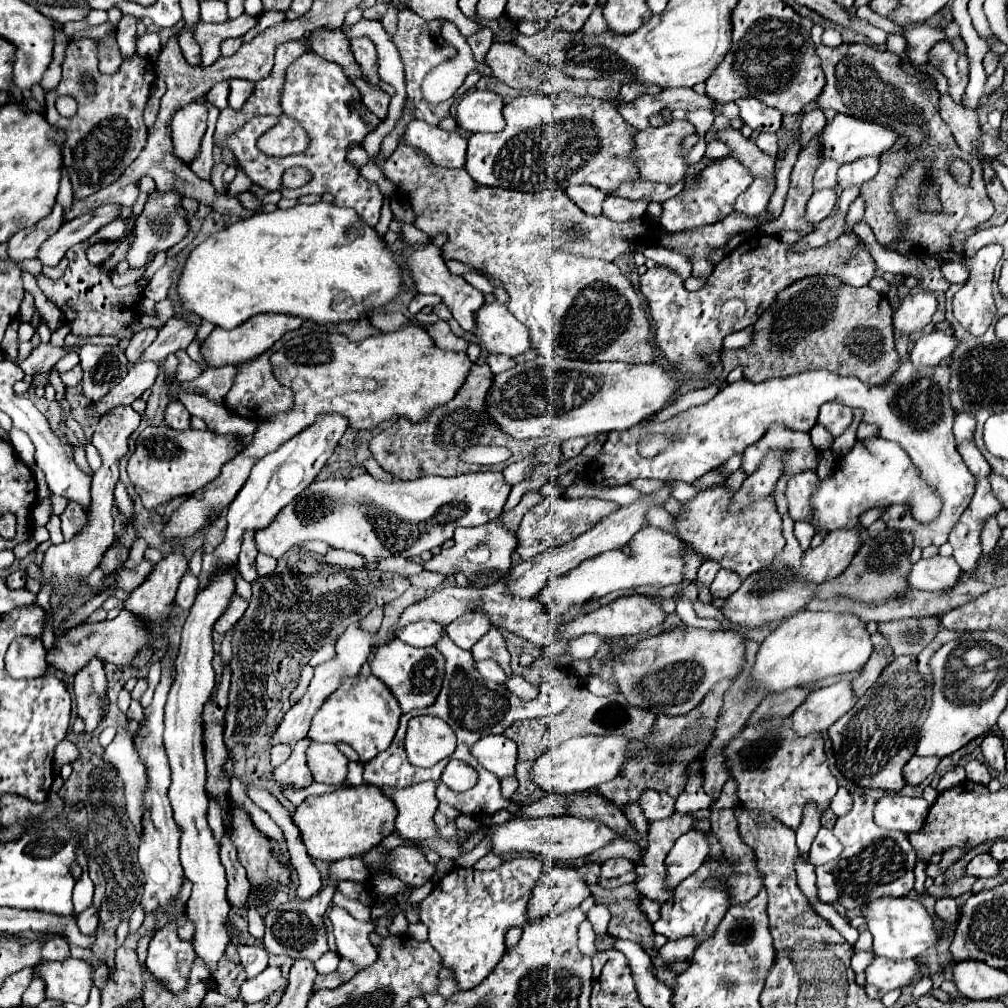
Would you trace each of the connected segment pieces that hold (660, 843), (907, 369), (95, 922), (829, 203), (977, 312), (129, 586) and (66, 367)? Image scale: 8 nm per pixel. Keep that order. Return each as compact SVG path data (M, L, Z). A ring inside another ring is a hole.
M675 812L667 820L657 820L649 824L645 858L641 866L635 868L639 876L635 886L649 900L657 904L665 904L665 900L673 896L673 888L665 884L665 856L675 844L675 840L685 832L689 832L695 822L697 822L695 816Z
M907 358L899 370L881 386L869 386L851 376L839 376L829 370L811 370L787 378L771 378L759 384L749 380L737 380L717 392L707 404L689 408L671 420L677 420L677 442L655 458L641 458L637 454L637 440L643 434L643 426L637 424L629 432L609 432L607 442L599 456L589 464L587 478L597 486L617 486L633 478L657 478L663 482L683 480L695 482L705 472L719 468L727 458L741 454L747 446L761 440L771 424L783 424L789 430L809 432L817 422L819 406L825 402L841 402L847 408L863 410L861 422L875 424L879 436L901 444L913 464L923 472L927 482L941 494L943 510L937 520L923 526L917 524L905 506L885 508L881 520L887 528L907 530L913 534L915 546L941 546L947 542L951 528L957 524L969 500L973 498L975 476L969 472L955 448L953 420L955 412L949 400L949 368L929 366L913 368Z
M91 906L91 908L87 908L85 912L75 914L75 916L77 916L77 926L81 928L81 932L85 932L87 936L89 936L89 934L93 934L93 932L97 932L97 926L99 926L99 916L97 916L95 906Z
M819 190L811 196L807 210L805 210L805 220L809 224L819 224L827 216L833 214L833 208L837 204L837 196L833 190Z
M992 244L983 247L973 258L973 264L968 267L970 278L953 297L953 314L957 322L961 322L971 334L985 334L993 322L995 302L991 294L991 284L993 284L993 270L1001 260L1002 254L1003 248L1000 245Z
M143 560L135 570L127 570L127 568L125 568L125 570L119 574L119 578L117 578L117 586L123 588L123 590L127 590L127 592L131 592L133 588L137 588L137 586L145 580L145 576L147 576L151 570L153 570L153 564L147 562L147 560Z
M73 351L57 362L57 364L55 365L55 370L59 375L61 375L71 370L73 367L79 364L79 362L80 359L78 353Z

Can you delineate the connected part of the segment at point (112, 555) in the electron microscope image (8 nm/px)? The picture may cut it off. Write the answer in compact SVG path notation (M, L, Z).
M113 545L107 550L100 568L106 575L109 575L117 567L124 565L129 558L130 549L123 545Z

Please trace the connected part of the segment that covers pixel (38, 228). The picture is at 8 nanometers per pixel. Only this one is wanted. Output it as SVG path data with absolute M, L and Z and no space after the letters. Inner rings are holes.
M55 204L51 216L37 222L33 228L25 228L9 238L9 256L13 260L25 260L25 258L37 258L37 248L53 236L63 226L63 208L61 204Z

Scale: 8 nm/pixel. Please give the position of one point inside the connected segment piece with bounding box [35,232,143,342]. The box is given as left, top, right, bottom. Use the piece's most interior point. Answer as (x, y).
(91, 305)

